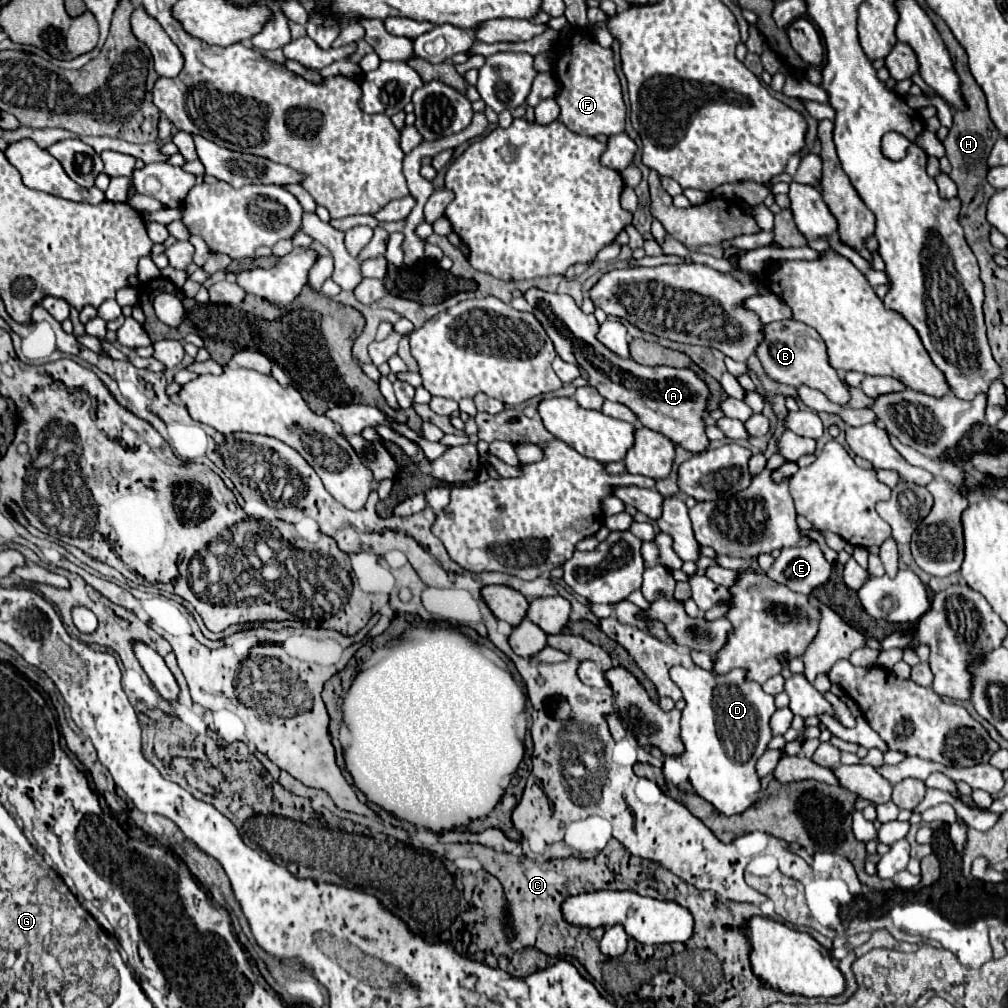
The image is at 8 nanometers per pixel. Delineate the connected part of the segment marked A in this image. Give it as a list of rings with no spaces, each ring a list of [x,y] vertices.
[[[529,288],[525,300],[533,306],[535,318],[543,324],[545,332],[555,344],[557,354],[565,362],[573,362],[579,366],[581,376],[587,378],[591,386],[599,390],[605,400],[621,402],[629,406],[643,426],[649,430],[661,432],[673,442],[681,444],[689,452],[701,452],[707,448],[709,440],[705,436],[705,424],[701,420],[705,412],[705,402],[709,390],[699,376],[687,368],[669,368],[669,366],[641,366],[631,358],[619,358],[611,350],[607,350],[597,338],[599,324],[593,314],[583,314],[581,308],[567,294],[543,292],[539,288]]]

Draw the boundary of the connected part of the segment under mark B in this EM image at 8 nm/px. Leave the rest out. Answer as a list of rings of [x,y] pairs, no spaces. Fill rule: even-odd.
[[[777,320],[777,322],[765,324],[763,340],[757,346],[755,354],[761,360],[765,372],[777,382],[791,384],[791,386],[805,384],[809,388],[821,390],[835,404],[845,404],[849,400],[845,382],[827,362],[827,352],[825,352],[825,344],[821,336],[807,324],[801,324],[797,320]]]

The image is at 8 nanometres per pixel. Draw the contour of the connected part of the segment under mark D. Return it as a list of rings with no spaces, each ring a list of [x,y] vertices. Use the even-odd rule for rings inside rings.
[[[699,666],[673,667],[669,675],[687,702],[681,716],[681,740],[685,744],[681,762],[689,770],[689,782],[721,814],[733,816],[745,812],[757,802],[761,792],[755,762],[771,740],[769,718],[775,712],[773,696],[765,694],[761,684],[747,682],[743,670],[733,670],[721,676],[721,680]]]

